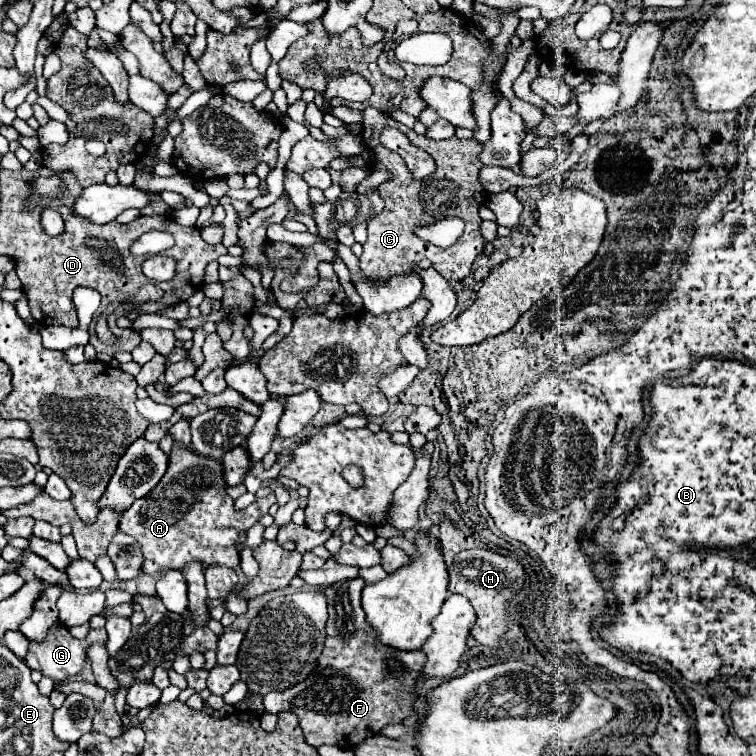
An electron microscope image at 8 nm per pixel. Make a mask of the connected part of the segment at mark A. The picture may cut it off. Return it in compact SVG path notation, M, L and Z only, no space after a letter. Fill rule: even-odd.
M180 442L172 444L172 454L168 460L168 470L158 482L158 486L146 496L138 498L120 520L120 532L134 536L142 550L144 550L144 572L146 574L158 574L166 570L184 570L190 562L200 562L202 566L222 564L228 568L240 566L240 532L246 532L252 528L264 514L268 514L268 508L274 504L274 496L258 498L254 504L250 504L244 510L234 508L234 500L226 494L226 482L224 482L224 466L220 460L202 456L194 452L190 446L182 446Z

